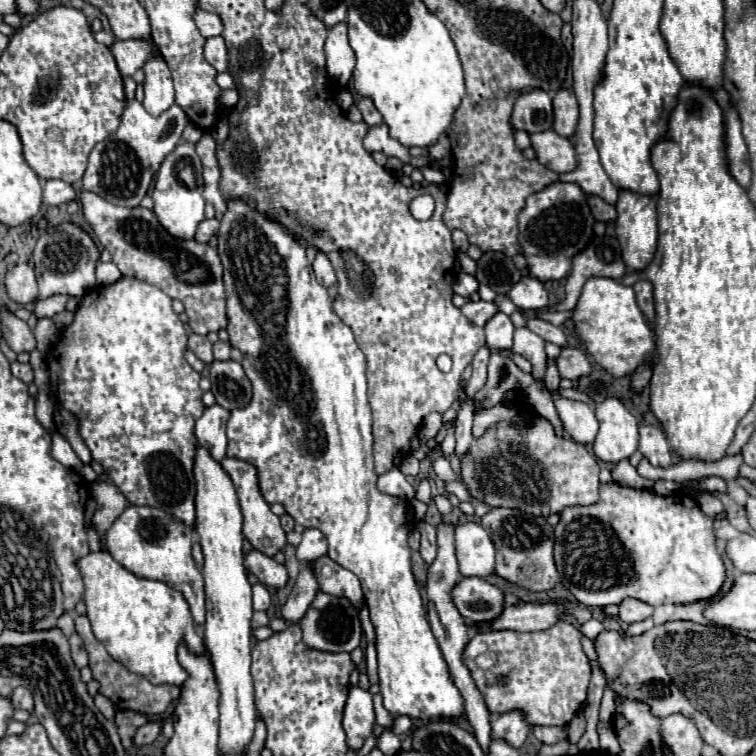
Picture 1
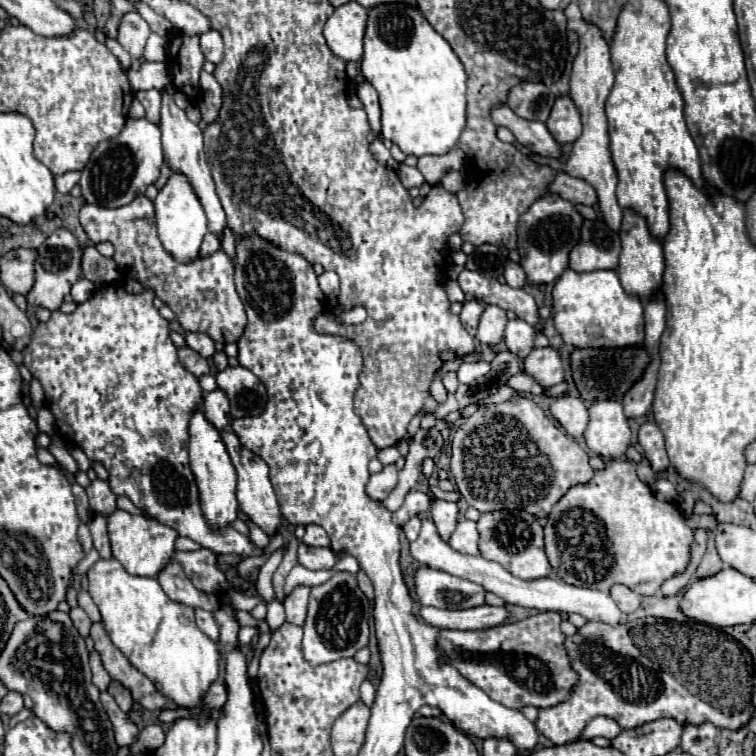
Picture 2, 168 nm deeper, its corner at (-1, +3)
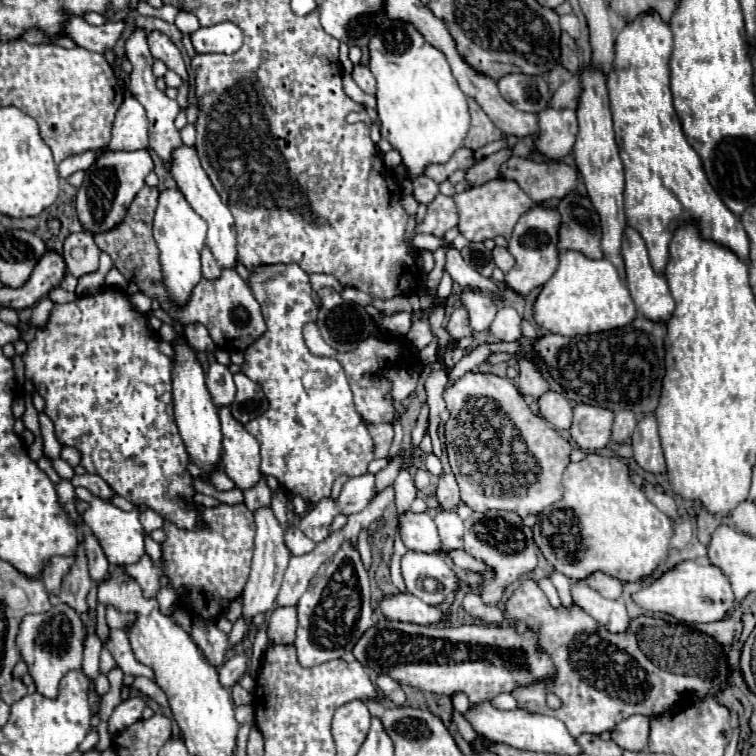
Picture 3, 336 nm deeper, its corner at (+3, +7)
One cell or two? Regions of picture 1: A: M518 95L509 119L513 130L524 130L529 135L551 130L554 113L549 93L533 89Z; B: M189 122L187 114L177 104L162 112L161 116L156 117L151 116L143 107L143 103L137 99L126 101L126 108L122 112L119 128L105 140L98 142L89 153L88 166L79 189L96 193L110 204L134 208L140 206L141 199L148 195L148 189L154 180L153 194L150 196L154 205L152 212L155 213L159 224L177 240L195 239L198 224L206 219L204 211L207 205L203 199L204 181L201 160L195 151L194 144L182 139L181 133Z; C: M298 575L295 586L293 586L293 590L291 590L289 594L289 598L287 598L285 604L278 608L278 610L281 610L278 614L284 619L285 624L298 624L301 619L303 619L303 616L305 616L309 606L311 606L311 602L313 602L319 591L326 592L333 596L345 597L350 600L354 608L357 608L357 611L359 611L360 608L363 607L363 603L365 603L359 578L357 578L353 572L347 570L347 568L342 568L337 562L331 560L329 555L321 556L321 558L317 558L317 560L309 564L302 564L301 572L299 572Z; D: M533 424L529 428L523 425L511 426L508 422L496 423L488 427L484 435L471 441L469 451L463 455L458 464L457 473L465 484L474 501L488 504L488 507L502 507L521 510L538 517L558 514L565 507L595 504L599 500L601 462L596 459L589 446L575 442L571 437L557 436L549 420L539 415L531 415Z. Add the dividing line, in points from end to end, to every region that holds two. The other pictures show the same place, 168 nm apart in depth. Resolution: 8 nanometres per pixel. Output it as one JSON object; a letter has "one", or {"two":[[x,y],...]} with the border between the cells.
{"A":"one","B":{"two":[[182,140],[161,161],[154,179]]},"C":{"two":[[309,563],[314,577],[320,590]]},"D":"one"}

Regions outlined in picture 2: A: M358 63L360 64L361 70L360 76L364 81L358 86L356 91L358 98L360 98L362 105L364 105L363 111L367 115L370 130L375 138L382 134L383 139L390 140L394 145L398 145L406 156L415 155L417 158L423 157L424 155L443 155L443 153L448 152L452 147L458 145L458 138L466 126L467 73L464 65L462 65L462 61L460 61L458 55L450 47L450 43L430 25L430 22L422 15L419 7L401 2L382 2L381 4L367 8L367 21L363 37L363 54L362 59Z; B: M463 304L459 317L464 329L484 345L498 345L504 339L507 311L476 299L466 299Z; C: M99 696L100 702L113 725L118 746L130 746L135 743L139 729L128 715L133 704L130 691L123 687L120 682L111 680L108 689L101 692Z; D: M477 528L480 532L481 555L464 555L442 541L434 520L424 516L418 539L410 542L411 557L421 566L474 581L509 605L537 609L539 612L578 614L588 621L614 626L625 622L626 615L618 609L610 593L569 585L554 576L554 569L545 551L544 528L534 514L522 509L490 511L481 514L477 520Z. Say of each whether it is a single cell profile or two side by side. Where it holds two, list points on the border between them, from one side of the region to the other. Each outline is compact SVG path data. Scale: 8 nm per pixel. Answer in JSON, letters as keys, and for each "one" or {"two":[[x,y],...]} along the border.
{"A":{"two":[[364,81],[378,95],[381,133]]},"B":{"two":[[485,305],[479,317],[475,336]]},"C":{"two":[[107,689],[115,702],[127,714]]},"D":{"two":[[480,556],[501,564],[519,578],[533,579],[553,575]]}}

